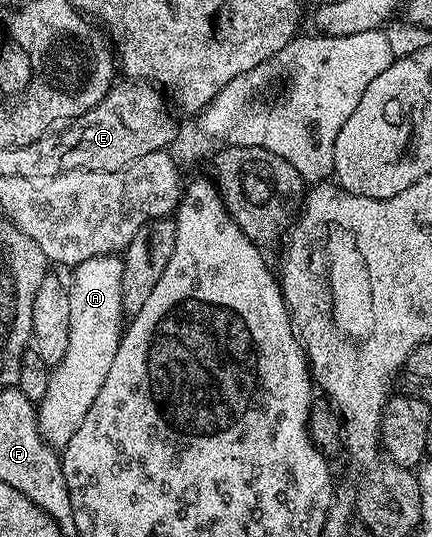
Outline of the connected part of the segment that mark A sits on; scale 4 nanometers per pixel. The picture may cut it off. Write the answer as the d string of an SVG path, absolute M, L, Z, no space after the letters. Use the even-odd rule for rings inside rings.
M117 254L112 255L97 255L88 261L78 264L73 268L72 275L74 280L68 283L70 292L70 336L68 337L68 353L64 353L64 357L56 365L56 369L51 370L50 380L48 381L48 391L44 393L41 403L37 404L38 412L38 428L43 439L55 449L61 449L68 445L68 441L72 441L72 433L76 433L76 429L80 429L80 421L84 421L84 416L87 415L88 409L92 409L92 401L96 401L96 396L100 393L100 388L103 387L104 381L108 378L108 369L112 369L112 357L116 357L118 352L118 343L122 339L124 330L124 316L122 314L122 261Z

